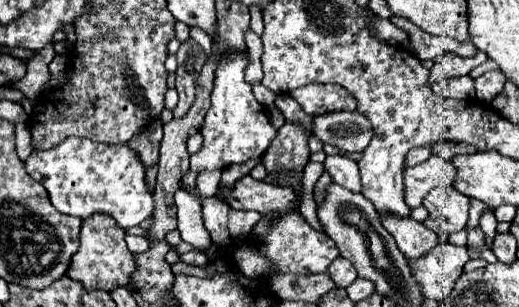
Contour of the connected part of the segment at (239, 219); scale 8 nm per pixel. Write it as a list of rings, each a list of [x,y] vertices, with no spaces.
[[[229,211],[229,233],[231,237],[245,237],[261,219],[257,211]]]

